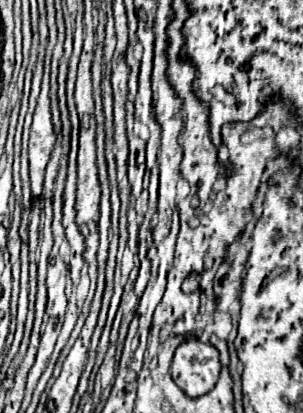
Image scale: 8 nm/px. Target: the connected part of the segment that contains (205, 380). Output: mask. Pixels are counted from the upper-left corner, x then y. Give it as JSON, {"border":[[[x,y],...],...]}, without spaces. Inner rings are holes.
{"border":[[[192,336],[176,348],[170,370],[180,390],[188,396],[202,396],[216,384],[220,372],[218,350]]]}

